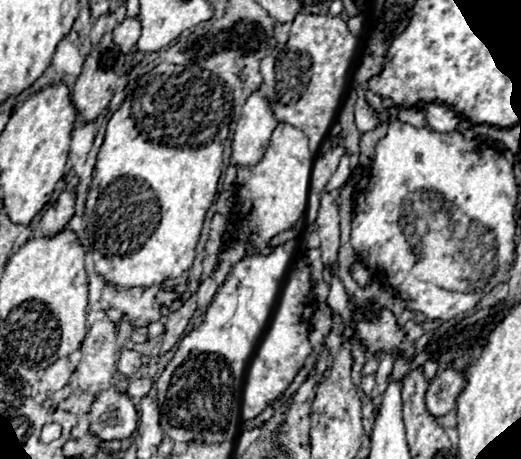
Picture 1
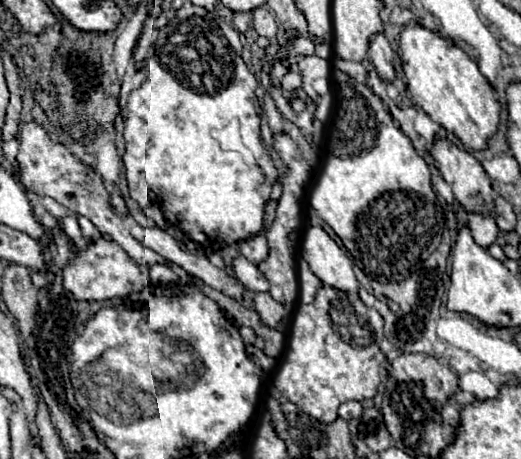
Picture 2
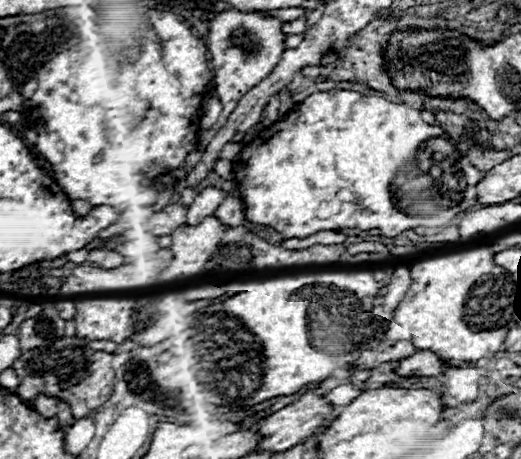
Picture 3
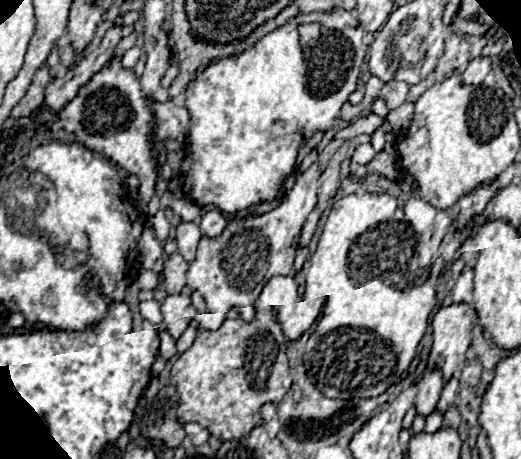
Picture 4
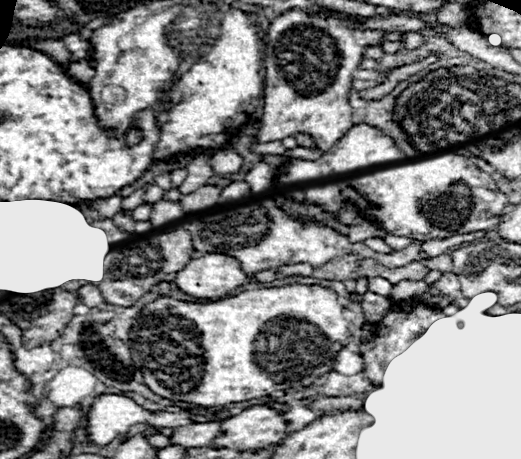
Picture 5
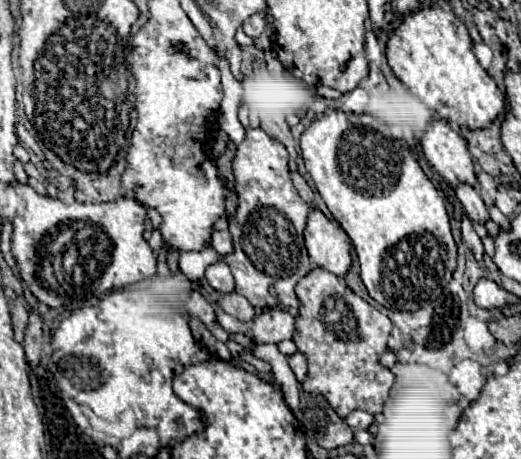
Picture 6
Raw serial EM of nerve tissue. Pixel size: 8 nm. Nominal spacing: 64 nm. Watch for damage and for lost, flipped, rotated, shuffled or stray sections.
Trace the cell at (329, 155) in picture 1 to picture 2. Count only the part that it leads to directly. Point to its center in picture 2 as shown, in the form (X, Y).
(272, 312)

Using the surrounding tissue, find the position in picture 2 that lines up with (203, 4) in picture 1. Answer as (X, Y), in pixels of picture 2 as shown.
(456, 313)

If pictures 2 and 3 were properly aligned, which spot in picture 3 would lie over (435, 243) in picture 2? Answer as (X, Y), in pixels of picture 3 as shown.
(215, 399)

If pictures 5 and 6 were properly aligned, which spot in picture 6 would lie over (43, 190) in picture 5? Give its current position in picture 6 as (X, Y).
(295, 453)

